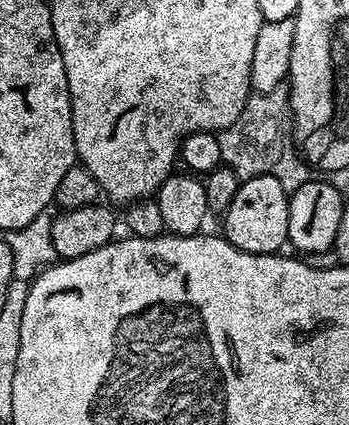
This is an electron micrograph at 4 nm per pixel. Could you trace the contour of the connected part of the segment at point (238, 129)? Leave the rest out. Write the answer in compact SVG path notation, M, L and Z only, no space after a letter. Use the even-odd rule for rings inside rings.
M280 84L274 90L250 95L238 120L217 135L220 160L232 171L235 167L274 167L280 157L297 154L287 86Z

